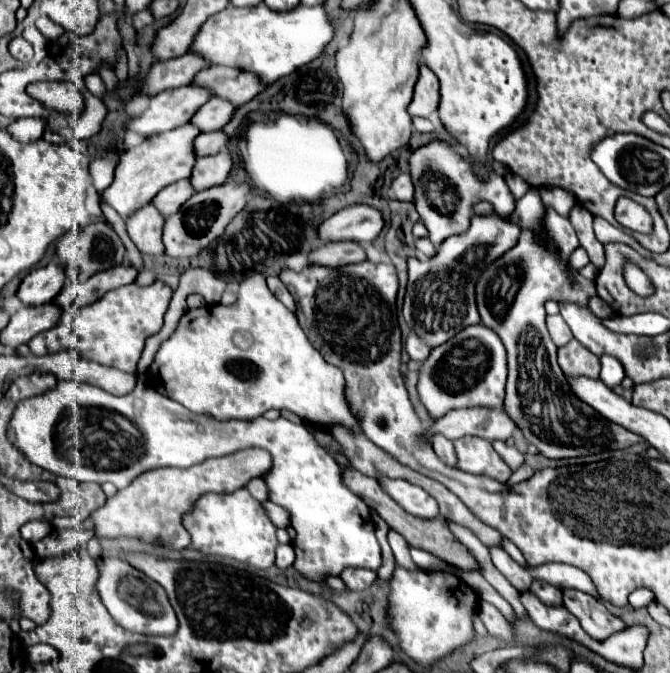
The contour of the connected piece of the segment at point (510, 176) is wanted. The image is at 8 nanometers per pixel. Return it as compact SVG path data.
M507 171L505 175L505 183L509 185L509 189L511 189L511 193L513 193L513 197L515 197L515 201L517 199L521 199L525 193L527 193L527 189L529 189L529 185L519 177L519 175L515 175L515 173L511 173L511 171Z

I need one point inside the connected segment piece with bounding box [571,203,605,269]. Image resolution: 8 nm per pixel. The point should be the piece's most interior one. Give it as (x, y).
(582, 220)

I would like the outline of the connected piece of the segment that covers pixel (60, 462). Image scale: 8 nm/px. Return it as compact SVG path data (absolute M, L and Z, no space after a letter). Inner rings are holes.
M139 379L133 393L123 397L105 393L103 389L97 389L89 383L59 381L55 389L49 389L43 395L19 401L9 421L7 439L29 463L49 473L71 477L77 481L93 481L99 485L109 481L117 489L125 489L135 477L139 477L149 469L157 467L185 469L191 465L199 465L211 457L223 457L225 449L237 451L243 447L263 447L273 455L273 469L265 475L265 481L271 489L271 501L291 511L291 523L293 529L297 531L297 537L293 541L297 559L293 567L303 577L323 581L323 573L339 575L347 567L367 567L377 571L383 563L369 507L343 485L339 465L327 451L323 451L317 445L311 431L283 417L279 417L277 421L269 421L265 417L257 417L253 421L215 421L211 417L187 411L183 405L157 393L143 379Z

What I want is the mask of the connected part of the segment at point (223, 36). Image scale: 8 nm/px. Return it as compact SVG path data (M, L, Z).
M265 3L255 7L227 7L209 17L197 33L191 51L207 57L211 65L227 65L253 71L265 83L273 83L323 55L333 39L333 25L323 5L297 5L291 11L273 11Z

